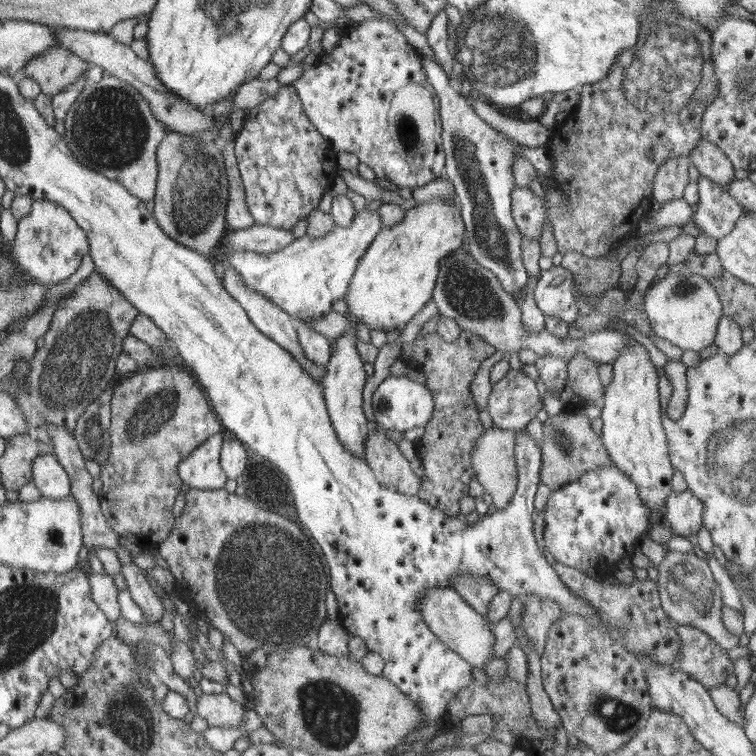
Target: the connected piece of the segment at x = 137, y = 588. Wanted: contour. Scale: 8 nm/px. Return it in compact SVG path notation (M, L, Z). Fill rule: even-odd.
M119 546L115 552L118 552L116 556L121 562L121 572L126 578L128 591L134 602L143 610L148 624L160 621L165 611L164 605L148 584L144 572L132 561L130 550Z

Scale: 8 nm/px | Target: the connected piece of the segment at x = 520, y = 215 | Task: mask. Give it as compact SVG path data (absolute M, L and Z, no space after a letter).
M516 186L511 192L511 210L522 237L538 241L544 222L544 201L529 188Z

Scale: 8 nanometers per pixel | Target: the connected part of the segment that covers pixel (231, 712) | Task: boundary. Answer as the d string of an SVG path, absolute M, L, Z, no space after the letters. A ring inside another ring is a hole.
M226 692L202 693L197 698L197 714L206 720L209 727L236 727L243 723L246 708L232 700Z

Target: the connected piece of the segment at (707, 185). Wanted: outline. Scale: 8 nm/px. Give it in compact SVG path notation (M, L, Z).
M699 176L697 185L699 186L699 201L694 207L693 224L703 233L719 239L727 235L735 227L736 221L746 214L743 206L728 193L722 191L719 184L712 182L708 178Z

